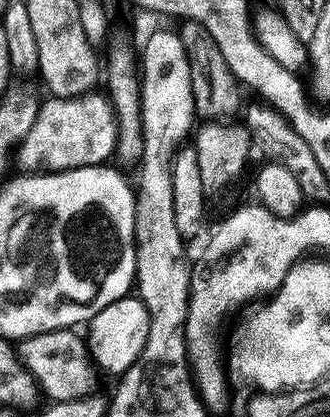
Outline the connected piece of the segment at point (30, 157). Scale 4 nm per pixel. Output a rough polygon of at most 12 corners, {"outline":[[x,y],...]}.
{"outline":[[105,93],[47,97],[16,154],[26,172],[111,161]]}

